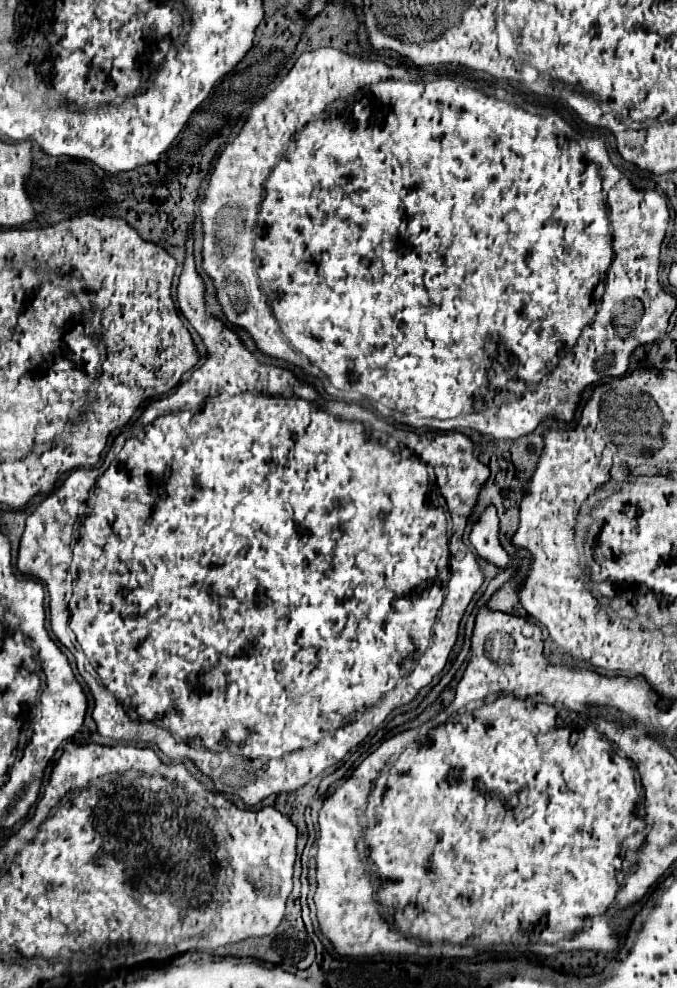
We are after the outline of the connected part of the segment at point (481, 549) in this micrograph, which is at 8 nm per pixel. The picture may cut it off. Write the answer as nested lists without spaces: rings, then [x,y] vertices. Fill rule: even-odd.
[[[487,507],[483,511],[481,519],[473,525],[469,541],[485,561],[497,567],[505,567],[509,563],[509,555],[499,543],[499,519],[495,507]]]

